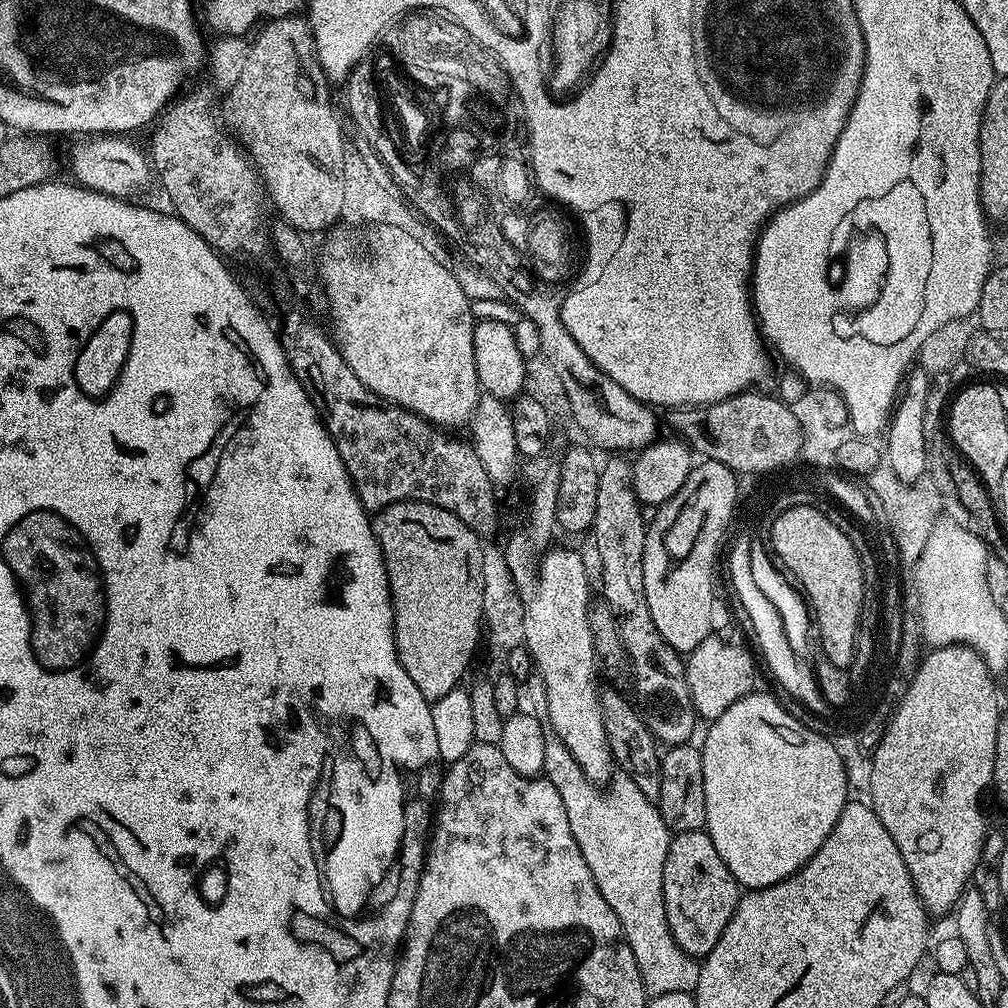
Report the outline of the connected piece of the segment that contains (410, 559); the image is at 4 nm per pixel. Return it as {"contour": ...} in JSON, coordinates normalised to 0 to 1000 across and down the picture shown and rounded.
{"contour":[[[400,496],[391,498],[387,502],[378,504],[376,508],[368,513],[369,525],[373,531],[373,537],[377,539],[377,549],[381,551],[381,561],[385,570],[385,584],[389,590],[389,612],[391,613],[391,633],[393,634],[393,648],[403,665],[407,669],[411,681],[419,685],[419,692],[426,696],[439,692],[441,688],[446,688],[446,685],[457,682],[460,670],[464,667],[464,662],[468,659],[468,650],[472,647],[476,635],[478,639],[478,620],[480,616],[480,578],[478,577],[478,558],[480,557],[480,544],[474,529],[462,518],[458,518],[446,506],[438,506],[430,500],[424,500],[418,496]]]}

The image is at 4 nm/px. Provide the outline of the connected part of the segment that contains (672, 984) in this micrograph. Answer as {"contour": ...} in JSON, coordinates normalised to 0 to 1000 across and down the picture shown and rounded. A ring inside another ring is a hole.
{"contour":[[[545,732],[542,736],[539,769],[548,777],[550,784],[554,784],[558,800],[562,800],[562,812],[565,812],[569,835],[573,835],[573,843],[577,843],[577,851],[581,851],[581,859],[585,859],[585,867],[589,867],[593,883],[597,883],[597,891],[601,891],[605,903],[609,903],[609,907],[613,907],[613,915],[617,915],[619,930],[623,932],[623,938],[631,951],[640,985],[644,989],[670,984],[689,985],[694,969],[694,956],[691,949],[681,946],[681,942],[677,942],[677,938],[669,935],[669,927],[665,927],[665,919],[661,915],[657,863],[661,859],[665,826],[661,815],[657,815],[654,801],[618,768],[612,769],[601,784],[596,784],[581,772],[577,760],[569,756],[560,737],[551,732]]]}

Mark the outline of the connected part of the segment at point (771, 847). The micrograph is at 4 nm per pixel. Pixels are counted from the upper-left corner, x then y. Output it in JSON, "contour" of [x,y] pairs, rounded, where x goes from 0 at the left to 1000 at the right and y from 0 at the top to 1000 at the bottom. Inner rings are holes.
{"contour":[[[748,685],[742,690],[728,696],[728,700],[720,704],[720,708],[705,715],[701,719],[702,727],[698,730],[698,738],[696,737],[696,772],[700,780],[700,824],[708,835],[708,843],[716,847],[716,855],[720,855],[724,867],[728,867],[731,877],[738,883],[759,881],[789,867],[813,843],[815,835],[819,835],[823,823],[827,823],[827,815],[831,815],[838,798],[842,797],[839,760],[828,737],[824,733],[821,735],[815,727],[801,722],[792,711],[785,710],[768,691],[754,686]]]}

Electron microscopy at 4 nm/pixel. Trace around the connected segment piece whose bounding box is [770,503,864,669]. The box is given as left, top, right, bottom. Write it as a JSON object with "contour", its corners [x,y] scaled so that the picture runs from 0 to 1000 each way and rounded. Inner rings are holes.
{"contour":[[[805,499],[788,501],[780,505],[773,513],[767,515],[764,521],[766,521],[764,543],[770,549],[771,554],[778,559],[780,565],[784,565],[787,576],[792,577],[792,582],[802,597],[808,616],[809,630],[810,627],[813,630],[812,642],[819,649],[819,653],[823,653],[823,657],[827,657],[827,661],[842,664],[848,653],[856,597],[856,562],[853,561],[851,549],[848,548],[839,530]],[[819,587],[829,587],[829,599],[823,599],[825,591],[821,593]]]}

